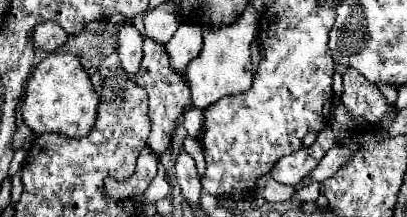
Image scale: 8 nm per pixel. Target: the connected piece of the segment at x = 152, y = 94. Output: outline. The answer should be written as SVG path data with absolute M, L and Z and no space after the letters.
M145 39L143 41L143 63L141 63L141 75L131 77L133 81L137 81L149 95L149 119L151 119L151 133L147 139L147 145L151 147L151 151L155 155L161 155L167 151L169 143L171 143L171 131L177 123L177 117L185 111L185 107L191 105L191 93L189 93L189 85L185 83L185 79L177 73L171 71L169 67L169 57L165 53L165 47L155 43L153 39Z

